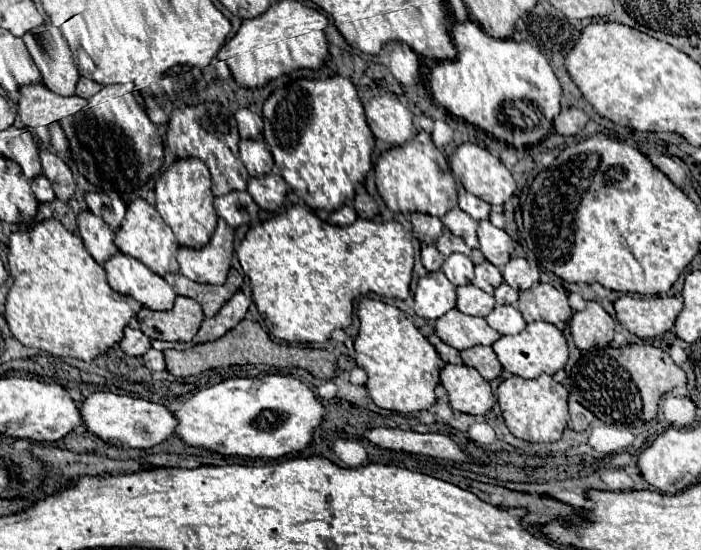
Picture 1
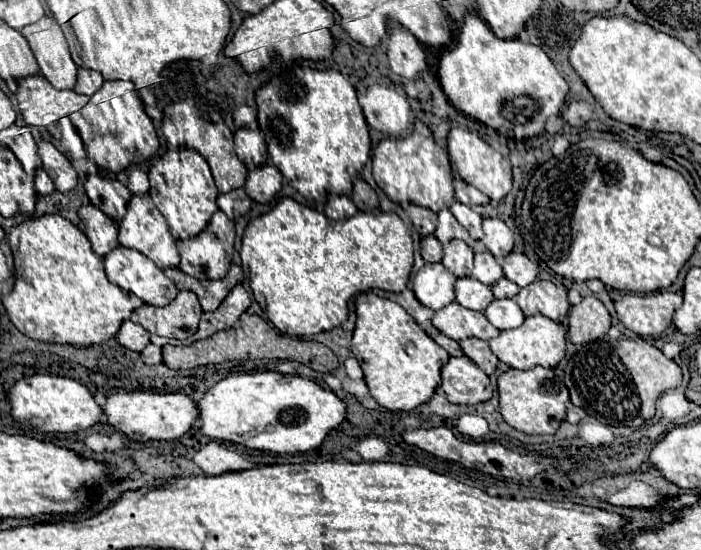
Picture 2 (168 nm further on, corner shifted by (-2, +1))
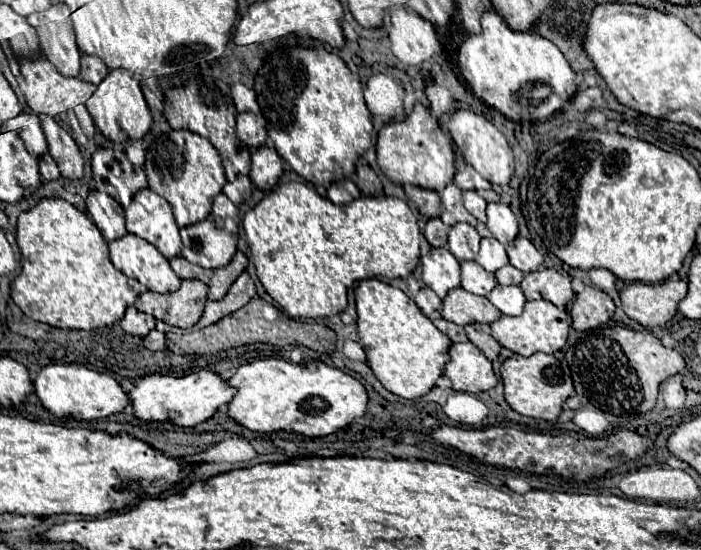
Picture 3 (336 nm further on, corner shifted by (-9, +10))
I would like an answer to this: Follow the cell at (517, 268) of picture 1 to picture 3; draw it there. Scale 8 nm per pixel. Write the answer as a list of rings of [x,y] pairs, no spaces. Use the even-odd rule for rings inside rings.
[[[517,237],[515,241],[509,243],[507,255],[513,267],[517,267],[523,273],[537,271],[537,267],[544,262],[544,254],[527,237]]]

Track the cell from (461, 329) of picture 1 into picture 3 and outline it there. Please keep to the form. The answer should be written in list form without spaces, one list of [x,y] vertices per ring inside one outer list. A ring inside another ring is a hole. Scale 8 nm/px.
[[[455,287],[443,299],[443,313],[447,321],[457,325],[469,323],[493,323],[501,317],[499,309],[481,295],[473,295],[463,287]]]

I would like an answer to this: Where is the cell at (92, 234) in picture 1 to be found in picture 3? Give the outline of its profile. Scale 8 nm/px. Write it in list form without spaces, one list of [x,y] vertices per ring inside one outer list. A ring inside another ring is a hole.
[[[91,191],[85,203],[87,203],[87,213],[91,215],[91,219],[95,221],[95,225],[99,227],[99,231],[107,241],[127,235],[123,207],[113,197],[109,197],[103,191]]]

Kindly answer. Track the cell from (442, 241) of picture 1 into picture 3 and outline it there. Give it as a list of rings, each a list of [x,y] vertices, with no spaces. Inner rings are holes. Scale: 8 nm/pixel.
[[[447,185],[441,191],[441,203],[443,203],[443,213],[441,221],[445,225],[455,225],[459,221],[465,221],[469,225],[477,225],[477,219],[465,209],[463,205],[463,191],[457,185]]]

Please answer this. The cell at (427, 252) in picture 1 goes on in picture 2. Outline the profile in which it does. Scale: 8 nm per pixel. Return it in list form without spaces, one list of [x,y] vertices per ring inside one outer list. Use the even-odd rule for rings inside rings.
[[[426,236],[420,246],[422,246],[422,258],[426,262],[440,262],[440,258],[444,254],[444,248],[434,236]]]

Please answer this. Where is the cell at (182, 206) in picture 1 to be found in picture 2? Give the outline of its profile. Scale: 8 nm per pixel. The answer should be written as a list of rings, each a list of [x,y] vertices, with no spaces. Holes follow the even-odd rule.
[[[190,148],[168,150],[164,156],[152,160],[148,178],[150,178],[150,198],[170,224],[172,236],[176,240],[188,240],[200,234],[210,222],[212,214],[218,210],[216,206],[218,188],[212,180],[206,160],[196,150]]]

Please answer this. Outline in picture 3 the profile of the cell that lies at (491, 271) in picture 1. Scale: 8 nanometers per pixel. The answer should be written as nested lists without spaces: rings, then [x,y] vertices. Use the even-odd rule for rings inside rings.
[[[489,237],[489,239],[481,239],[481,249],[479,249],[477,263],[479,263],[485,271],[495,273],[495,271],[501,269],[503,265],[507,265],[509,259],[507,259],[505,247],[503,247],[495,237]]]

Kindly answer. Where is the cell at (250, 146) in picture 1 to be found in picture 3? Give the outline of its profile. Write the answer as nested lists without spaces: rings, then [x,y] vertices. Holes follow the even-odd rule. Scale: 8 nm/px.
[[[245,111],[245,113],[239,113],[237,115],[237,129],[239,129],[239,139],[251,147],[251,149],[257,149],[261,145],[267,143],[267,131],[265,131],[265,119],[251,113],[251,111]]]

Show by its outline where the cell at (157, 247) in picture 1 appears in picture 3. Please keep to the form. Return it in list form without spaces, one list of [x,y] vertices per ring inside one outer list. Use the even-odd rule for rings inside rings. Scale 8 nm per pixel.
[[[141,189],[125,209],[125,219],[127,231],[153,243],[163,257],[173,259],[181,255],[183,243],[179,237],[179,227],[165,197],[151,189]]]

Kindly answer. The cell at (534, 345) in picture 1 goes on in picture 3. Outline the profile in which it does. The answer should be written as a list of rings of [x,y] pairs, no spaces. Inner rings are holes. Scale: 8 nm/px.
[[[547,299],[527,301],[525,309],[519,317],[503,315],[501,319],[491,323],[491,335],[495,337],[495,341],[501,343],[503,347],[511,349],[517,355],[523,355],[523,357],[529,357],[535,351],[543,351],[543,353],[559,351],[567,341],[567,333],[569,333],[569,315],[567,315],[567,311],[561,311],[559,307],[555,307]]]

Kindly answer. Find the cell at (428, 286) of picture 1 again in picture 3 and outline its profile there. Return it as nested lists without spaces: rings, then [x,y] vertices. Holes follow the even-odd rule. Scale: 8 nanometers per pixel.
[[[433,247],[425,257],[421,257],[423,283],[431,287],[441,299],[449,289],[459,287],[461,267],[455,255],[445,247]]]

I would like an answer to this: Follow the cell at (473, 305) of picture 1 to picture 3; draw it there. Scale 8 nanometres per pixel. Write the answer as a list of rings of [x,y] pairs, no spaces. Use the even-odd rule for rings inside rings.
[[[477,261],[461,263],[461,287],[475,295],[487,295],[497,285],[493,273],[487,273]]]

